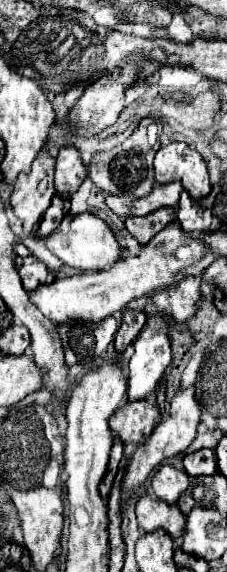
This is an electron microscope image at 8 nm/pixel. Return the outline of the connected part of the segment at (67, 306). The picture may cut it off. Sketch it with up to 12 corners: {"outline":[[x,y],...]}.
{"outline":[[179,221],[111,269],[17,263],[55,323],[103,321],[206,254]]}

